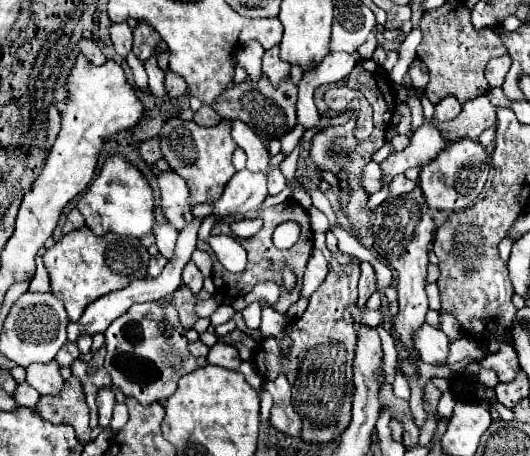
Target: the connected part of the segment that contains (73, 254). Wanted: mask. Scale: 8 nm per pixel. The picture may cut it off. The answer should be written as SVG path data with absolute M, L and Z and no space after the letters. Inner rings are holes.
M81 227L61 241L57 241L51 249L45 251L43 263L47 267L51 279L51 293L63 301L69 319L75 323L81 319L85 307L107 295L111 291L127 287L133 279L145 279L151 255L135 237L119 237L119 235L103 235L97 237L89 227Z

